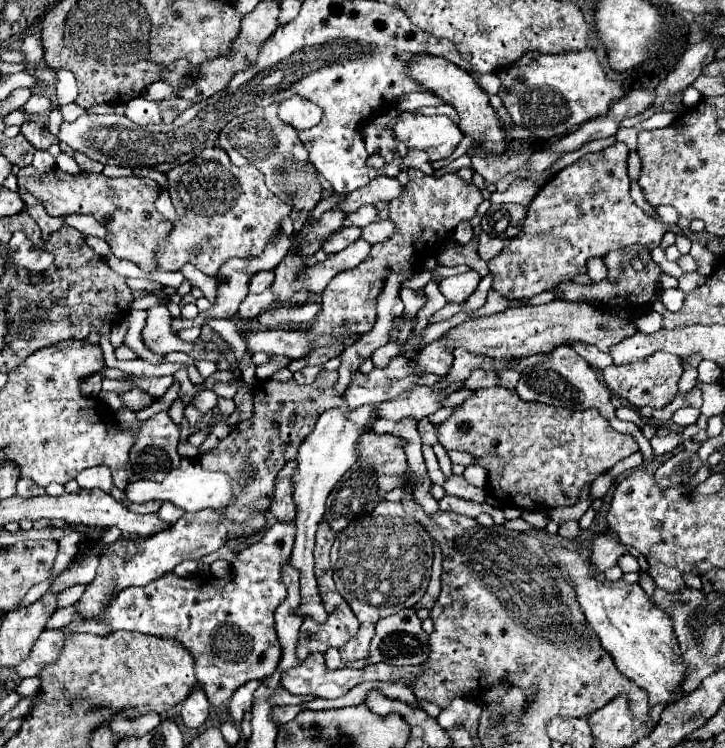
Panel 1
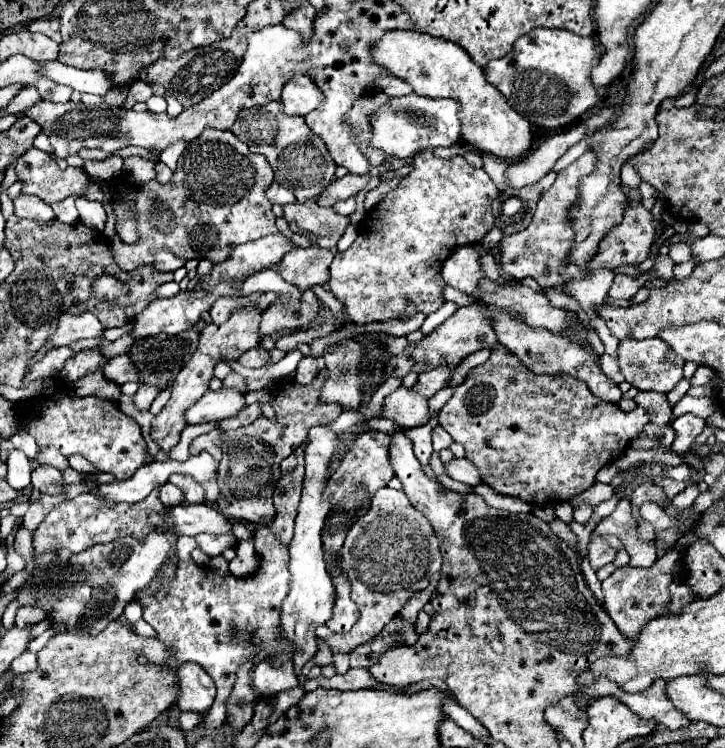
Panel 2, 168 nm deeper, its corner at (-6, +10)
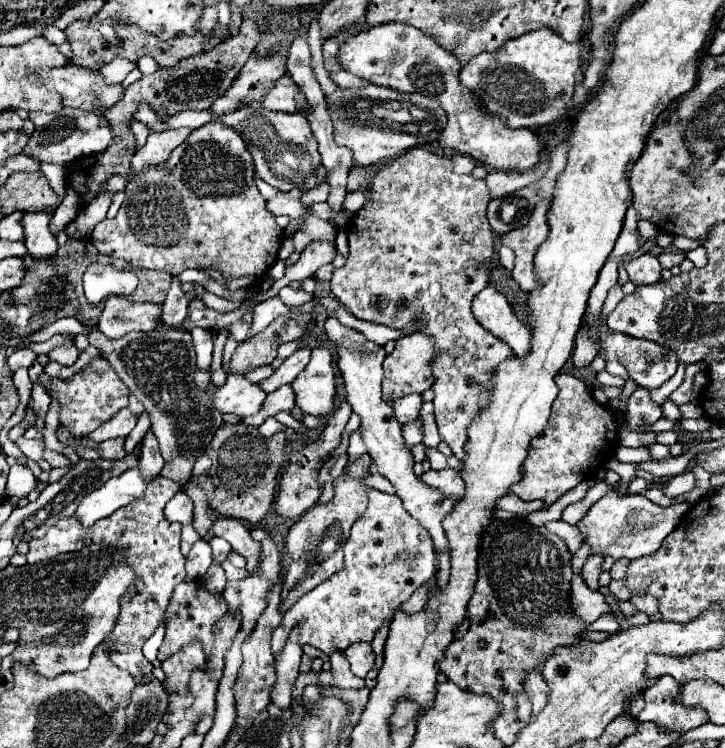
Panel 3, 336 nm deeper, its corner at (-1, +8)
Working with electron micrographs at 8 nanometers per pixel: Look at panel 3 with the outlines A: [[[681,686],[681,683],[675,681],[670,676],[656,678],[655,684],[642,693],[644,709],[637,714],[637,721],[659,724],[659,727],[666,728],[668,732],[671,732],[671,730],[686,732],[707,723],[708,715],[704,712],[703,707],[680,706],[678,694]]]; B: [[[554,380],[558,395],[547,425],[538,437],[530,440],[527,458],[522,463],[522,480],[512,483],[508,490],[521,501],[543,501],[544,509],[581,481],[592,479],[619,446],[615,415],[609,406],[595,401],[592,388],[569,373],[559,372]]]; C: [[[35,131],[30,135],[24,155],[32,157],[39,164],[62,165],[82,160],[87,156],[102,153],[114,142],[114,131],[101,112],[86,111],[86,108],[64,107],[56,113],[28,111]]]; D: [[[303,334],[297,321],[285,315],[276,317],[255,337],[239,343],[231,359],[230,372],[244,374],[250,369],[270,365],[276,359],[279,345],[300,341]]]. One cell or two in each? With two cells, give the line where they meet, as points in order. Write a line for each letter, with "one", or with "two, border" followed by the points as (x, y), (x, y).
A: one
B: one
C: one
D: one

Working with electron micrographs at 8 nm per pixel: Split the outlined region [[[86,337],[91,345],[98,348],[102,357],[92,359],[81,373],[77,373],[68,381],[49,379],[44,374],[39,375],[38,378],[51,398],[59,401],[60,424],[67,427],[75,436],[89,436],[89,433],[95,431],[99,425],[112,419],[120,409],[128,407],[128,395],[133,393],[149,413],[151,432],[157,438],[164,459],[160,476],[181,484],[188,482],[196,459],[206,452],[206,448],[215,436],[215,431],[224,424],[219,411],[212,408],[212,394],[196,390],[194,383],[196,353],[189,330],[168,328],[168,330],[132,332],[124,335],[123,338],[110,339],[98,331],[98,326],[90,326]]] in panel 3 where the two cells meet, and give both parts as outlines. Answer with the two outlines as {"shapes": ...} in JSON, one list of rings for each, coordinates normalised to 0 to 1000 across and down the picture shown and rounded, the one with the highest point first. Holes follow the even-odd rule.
{"shapes":[[[[124,436],[119,451],[206,552],[208,578],[217,586],[226,614],[221,636],[250,647],[259,644],[270,614],[284,604],[297,576],[309,567],[302,549],[292,545],[292,527],[270,521],[270,472],[261,441],[182,444],[170,452],[152,453],[135,443],[135,436]]],[[[142,477],[127,480],[112,499],[106,499],[94,509],[68,507],[61,500],[54,501],[52,508],[63,519],[70,532],[81,536],[83,567],[92,571],[103,583],[123,583],[123,579],[131,576],[137,568],[154,560],[166,547],[177,544],[177,528],[179,528],[177,517]]]]}

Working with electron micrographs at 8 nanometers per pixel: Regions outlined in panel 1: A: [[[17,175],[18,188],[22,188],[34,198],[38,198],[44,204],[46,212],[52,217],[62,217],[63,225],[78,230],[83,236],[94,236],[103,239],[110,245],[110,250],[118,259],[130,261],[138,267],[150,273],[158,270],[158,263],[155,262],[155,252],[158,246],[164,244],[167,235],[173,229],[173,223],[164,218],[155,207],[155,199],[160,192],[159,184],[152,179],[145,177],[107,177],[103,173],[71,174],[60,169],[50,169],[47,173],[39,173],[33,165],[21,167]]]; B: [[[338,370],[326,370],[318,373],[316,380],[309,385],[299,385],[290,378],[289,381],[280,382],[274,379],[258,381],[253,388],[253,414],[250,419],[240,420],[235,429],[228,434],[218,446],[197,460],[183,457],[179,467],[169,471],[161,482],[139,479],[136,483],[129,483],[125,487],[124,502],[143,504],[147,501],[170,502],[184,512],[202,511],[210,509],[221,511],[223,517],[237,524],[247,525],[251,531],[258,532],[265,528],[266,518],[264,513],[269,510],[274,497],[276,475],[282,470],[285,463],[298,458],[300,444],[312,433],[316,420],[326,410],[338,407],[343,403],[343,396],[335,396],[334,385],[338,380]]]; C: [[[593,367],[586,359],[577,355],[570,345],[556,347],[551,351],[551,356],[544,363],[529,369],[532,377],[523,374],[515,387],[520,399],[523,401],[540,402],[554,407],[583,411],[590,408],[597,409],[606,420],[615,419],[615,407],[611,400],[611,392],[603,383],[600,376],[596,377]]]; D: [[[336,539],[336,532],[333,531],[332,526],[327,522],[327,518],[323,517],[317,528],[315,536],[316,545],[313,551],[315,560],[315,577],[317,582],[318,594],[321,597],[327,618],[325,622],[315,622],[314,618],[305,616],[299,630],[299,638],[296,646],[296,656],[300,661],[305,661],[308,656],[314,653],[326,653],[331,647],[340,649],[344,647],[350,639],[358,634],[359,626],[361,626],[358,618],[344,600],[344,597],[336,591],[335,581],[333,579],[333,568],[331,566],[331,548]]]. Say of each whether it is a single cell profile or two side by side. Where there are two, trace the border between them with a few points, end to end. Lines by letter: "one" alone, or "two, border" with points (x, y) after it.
A: two, border (62, 217), (70, 213), (87, 213), (93, 216), (105, 228), (105, 239)
B: two, border (197, 460), (203, 467), (209, 470), (224, 472), (230, 480), (234, 499), (220, 510)
C: one
D: one

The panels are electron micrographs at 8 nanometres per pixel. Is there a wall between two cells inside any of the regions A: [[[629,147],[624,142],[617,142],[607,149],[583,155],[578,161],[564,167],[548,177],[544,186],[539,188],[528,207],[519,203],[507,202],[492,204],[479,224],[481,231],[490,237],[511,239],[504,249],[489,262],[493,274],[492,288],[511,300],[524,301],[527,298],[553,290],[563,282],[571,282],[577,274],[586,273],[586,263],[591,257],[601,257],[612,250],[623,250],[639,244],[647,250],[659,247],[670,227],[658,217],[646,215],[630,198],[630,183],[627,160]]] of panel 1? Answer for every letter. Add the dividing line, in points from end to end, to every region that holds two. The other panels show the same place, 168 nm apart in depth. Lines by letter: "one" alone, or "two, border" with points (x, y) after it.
A: two, border (526, 207), (526, 215), (520, 231), (517, 235), (510, 238)

